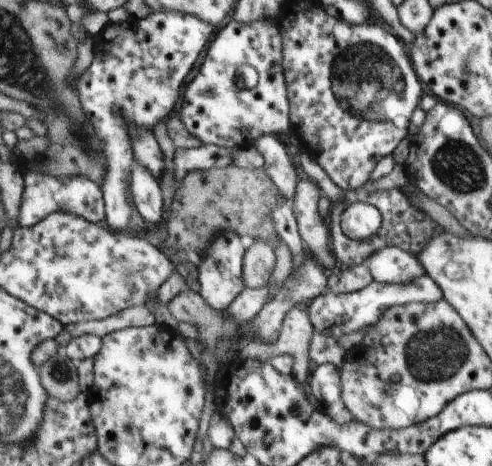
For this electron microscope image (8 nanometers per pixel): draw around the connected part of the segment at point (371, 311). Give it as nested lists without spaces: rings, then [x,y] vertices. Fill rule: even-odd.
[[[427,275],[410,281],[409,284],[386,284],[373,280],[369,285],[354,292],[335,292],[329,290],[305,304],[309,321],[315,331],[337,339],[347,337],[347,333],[358,329],[369,329],[385,309],[392,305],[403,305],[409,302],[433,303],[443,297],[439,286]]]

